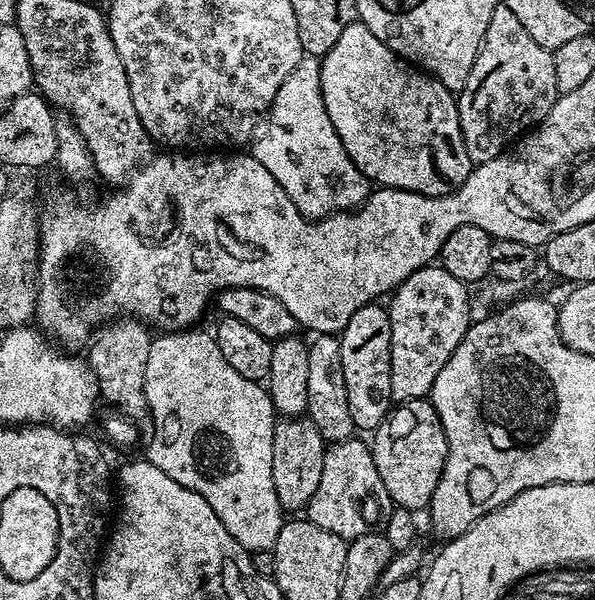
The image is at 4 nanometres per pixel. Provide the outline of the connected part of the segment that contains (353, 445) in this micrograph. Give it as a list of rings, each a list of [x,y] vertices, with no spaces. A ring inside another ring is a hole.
[[[350,438],[332,445],[323,458],[323,474],[319,477],[319,490],[311,498],[307,518],[331,534],[351,541],[368,532],[376,532],[393,513],[394,502],[379,478],[372,447],[358,438]]]

